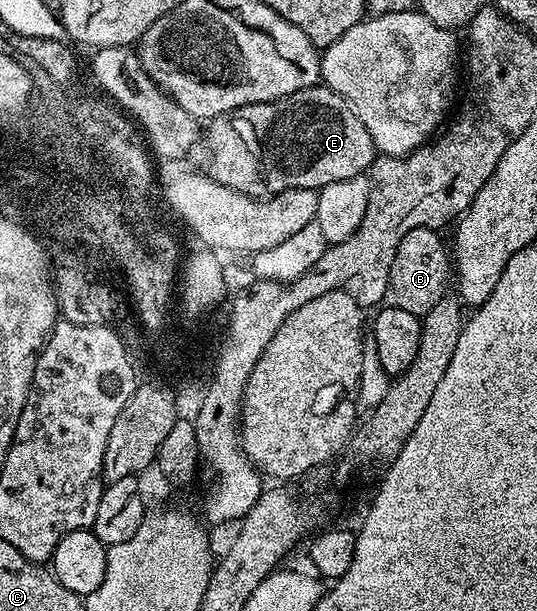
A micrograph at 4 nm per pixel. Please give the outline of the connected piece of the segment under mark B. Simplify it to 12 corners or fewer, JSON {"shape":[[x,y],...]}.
{"shape":[[432,228],[398,244],[389,291],[423,318],[447,293],[450,254]]}

